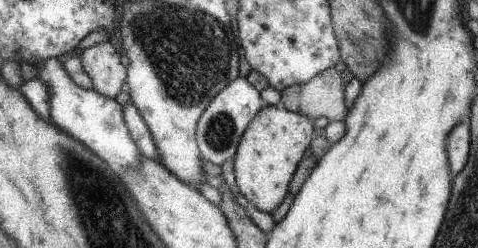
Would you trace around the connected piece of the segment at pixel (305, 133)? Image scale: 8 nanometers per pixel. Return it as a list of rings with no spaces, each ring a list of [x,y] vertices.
[[[267,105],[255,113],[241,136],[234,157],[235,183],[255,209],[272,214],[289,193],[289,183],[305,157],[314,134],[314,122],[281,105]]]

